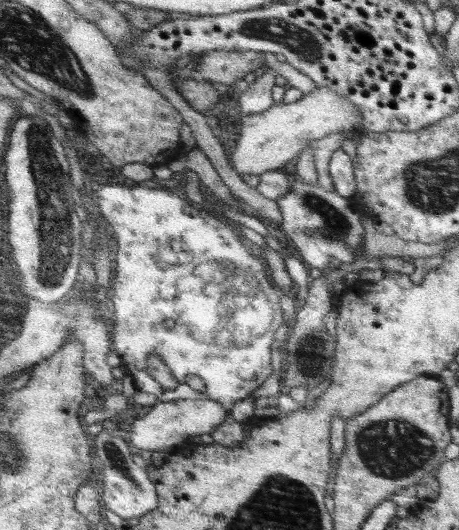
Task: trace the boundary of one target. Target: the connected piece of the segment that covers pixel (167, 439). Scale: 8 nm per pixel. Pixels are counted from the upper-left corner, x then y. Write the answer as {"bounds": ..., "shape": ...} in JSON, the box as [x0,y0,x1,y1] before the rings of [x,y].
{"bounds":[128,400,228,452],"shape":[[[215,400],[159,401],[138,418],[133,418],[128,443],[138,452],[172,449],[181,446],[190,435],[211,434],[211,430],[228,416],[228,409]]]}

